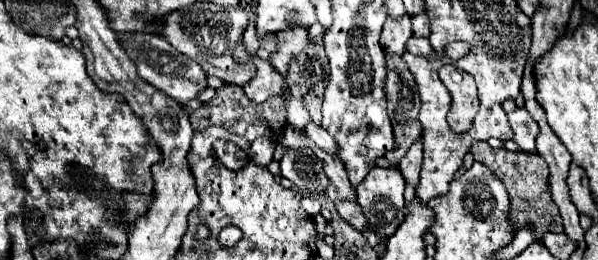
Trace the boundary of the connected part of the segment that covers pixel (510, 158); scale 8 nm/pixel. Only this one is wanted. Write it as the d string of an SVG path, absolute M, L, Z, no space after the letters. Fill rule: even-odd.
M474 141L470 153L476 161L492 167L494 175L506 185L506 191L510 195L510 217L518 229L530 225L536 233L536 239L542 239L546 231L562 233L562 219L548 191L548 165L538 153L528 155L522 151L508 151L504 147L492 149L486 141Z

